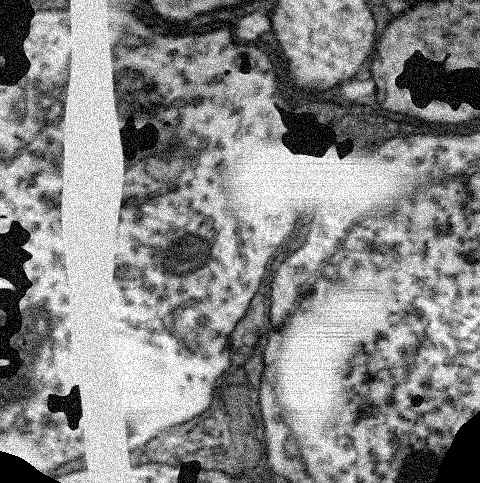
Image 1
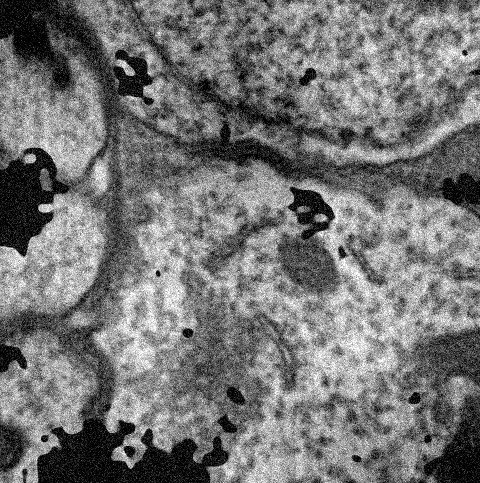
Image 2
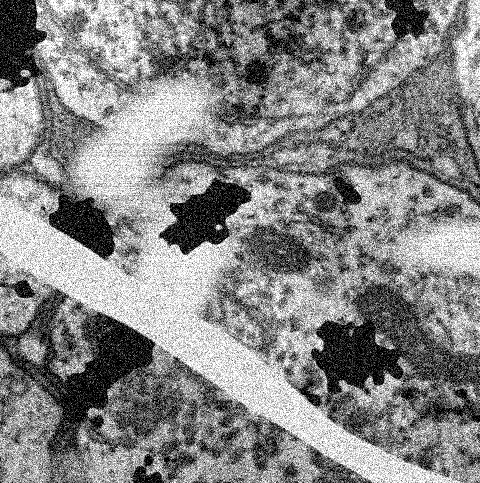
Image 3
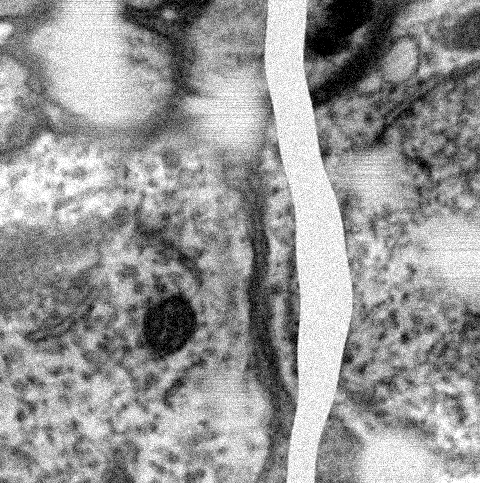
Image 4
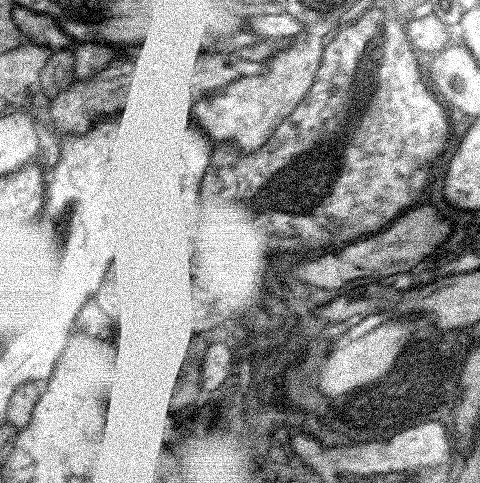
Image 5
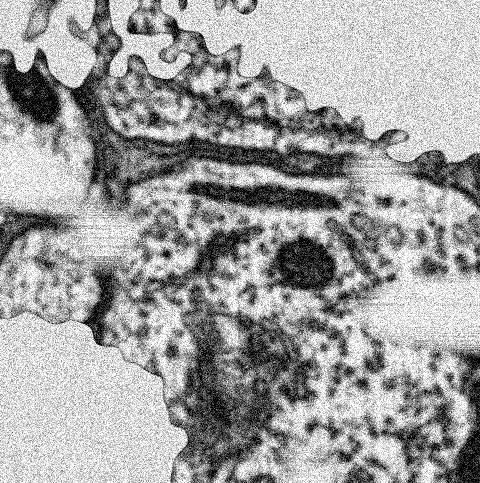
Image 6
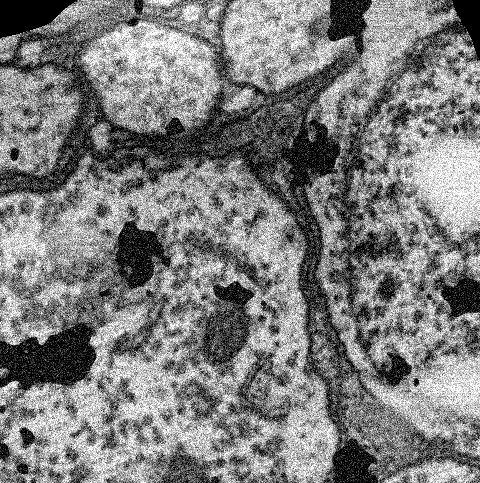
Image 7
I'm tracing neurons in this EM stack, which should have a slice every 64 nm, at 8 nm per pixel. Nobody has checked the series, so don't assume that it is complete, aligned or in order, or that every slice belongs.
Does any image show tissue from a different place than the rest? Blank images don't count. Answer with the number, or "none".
5

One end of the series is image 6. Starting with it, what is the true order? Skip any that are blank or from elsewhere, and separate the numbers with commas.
6, 4, 2, 7, 1, 3

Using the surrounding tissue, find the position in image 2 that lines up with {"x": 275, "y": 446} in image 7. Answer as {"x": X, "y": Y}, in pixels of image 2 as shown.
{"x": 437, "y": 265}

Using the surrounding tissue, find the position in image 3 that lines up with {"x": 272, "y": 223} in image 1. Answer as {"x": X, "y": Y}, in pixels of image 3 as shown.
{"x": 189, "y": 173}

